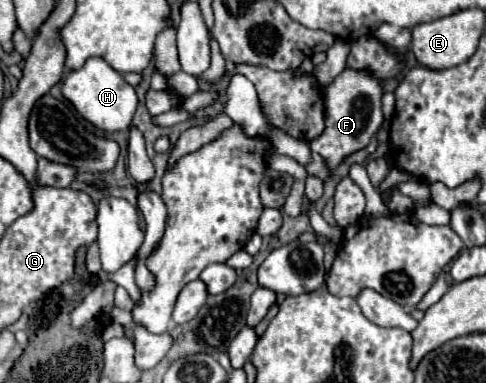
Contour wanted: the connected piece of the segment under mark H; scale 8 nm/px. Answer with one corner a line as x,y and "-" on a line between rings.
92,57
84,63
82,69
70,71
68,77
64,79
62,85
62,95
74,105
74,109
90,121
94,127
106,131
106,133
116,133
116,131
126,131
132,123
138,97
132,85
128,85
118,71
114,71
104,59

